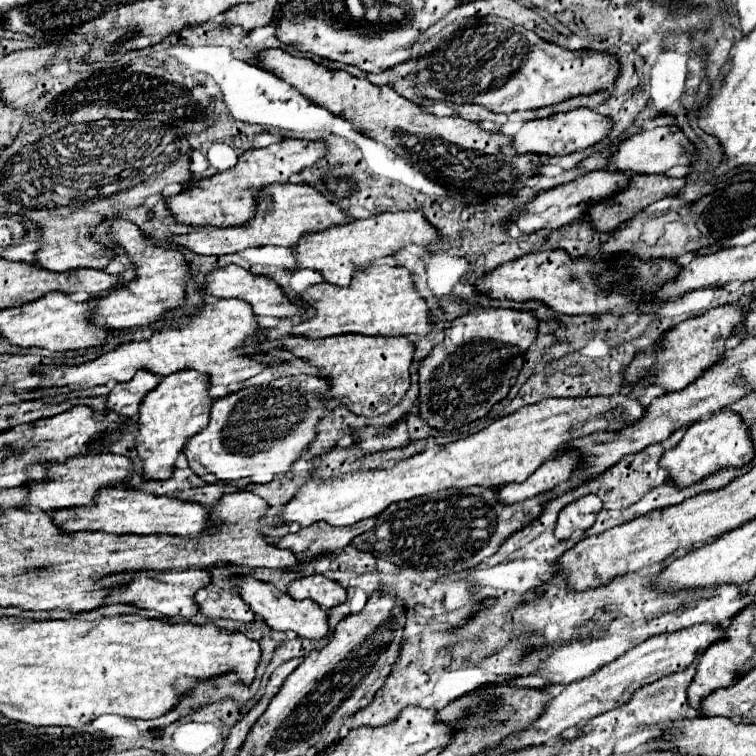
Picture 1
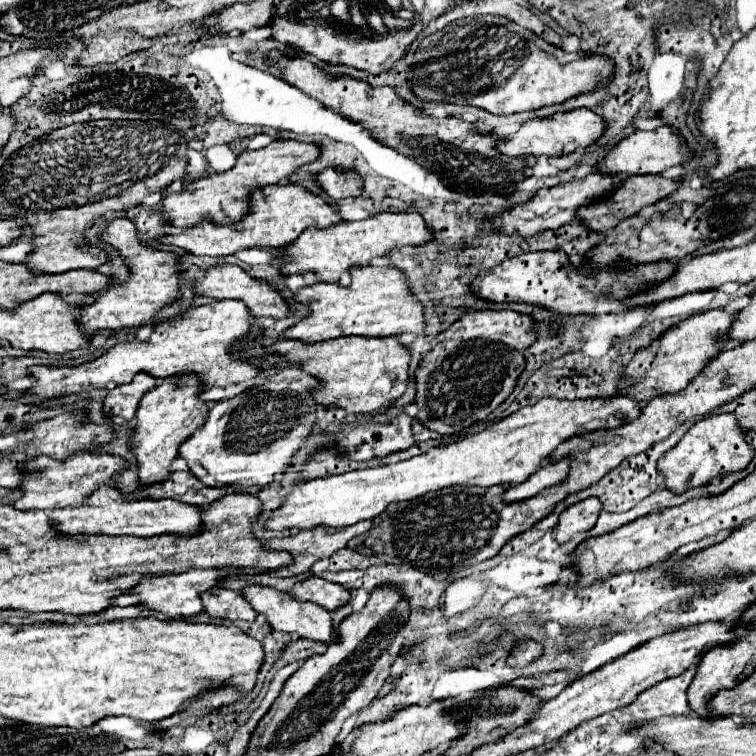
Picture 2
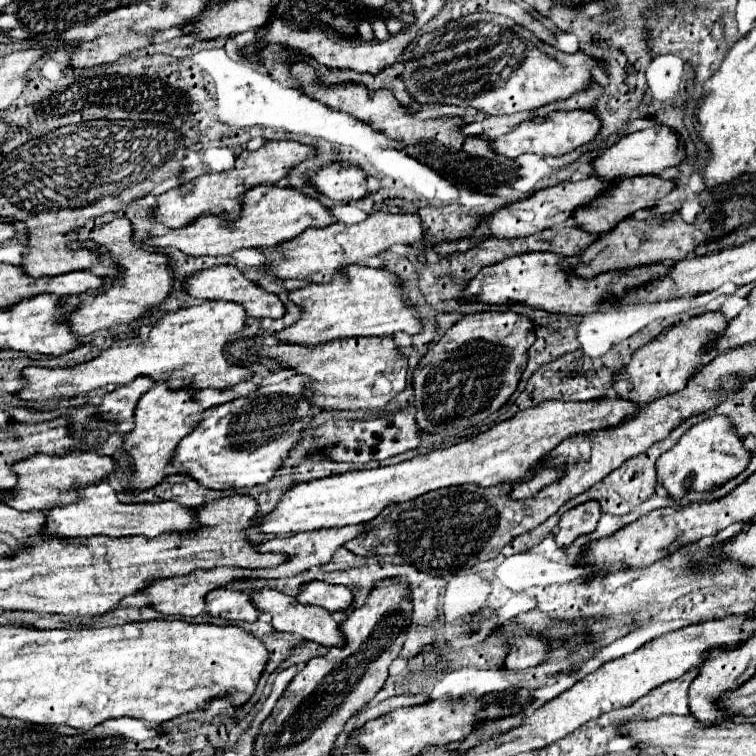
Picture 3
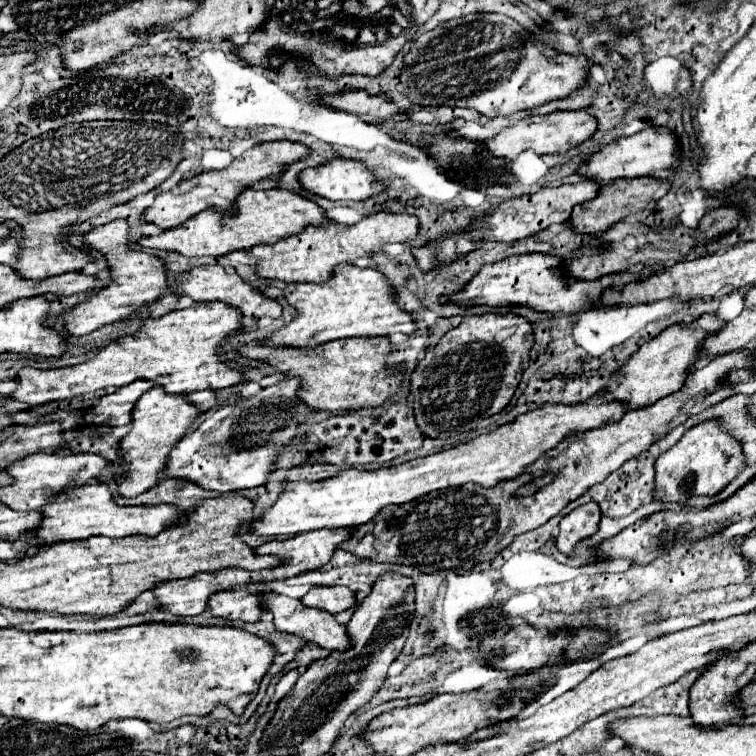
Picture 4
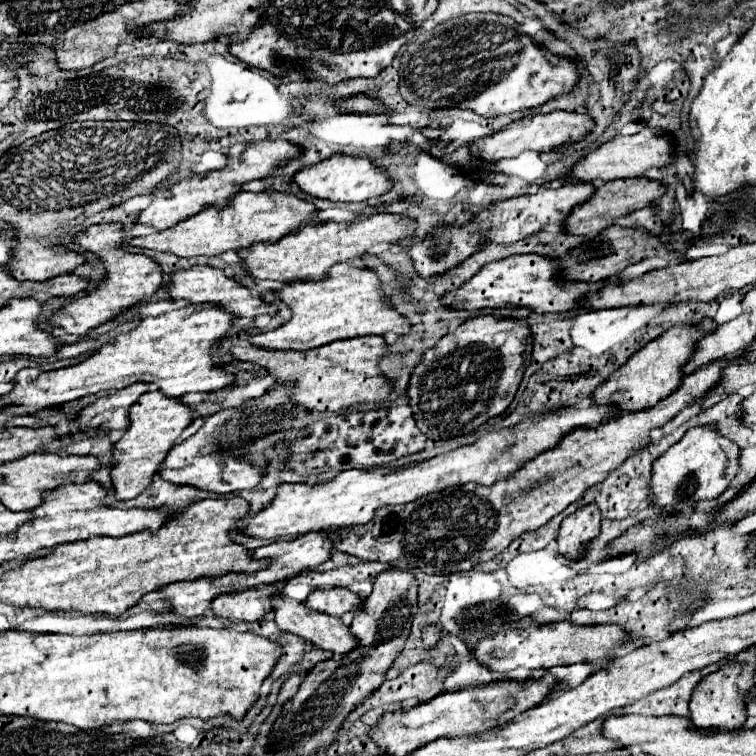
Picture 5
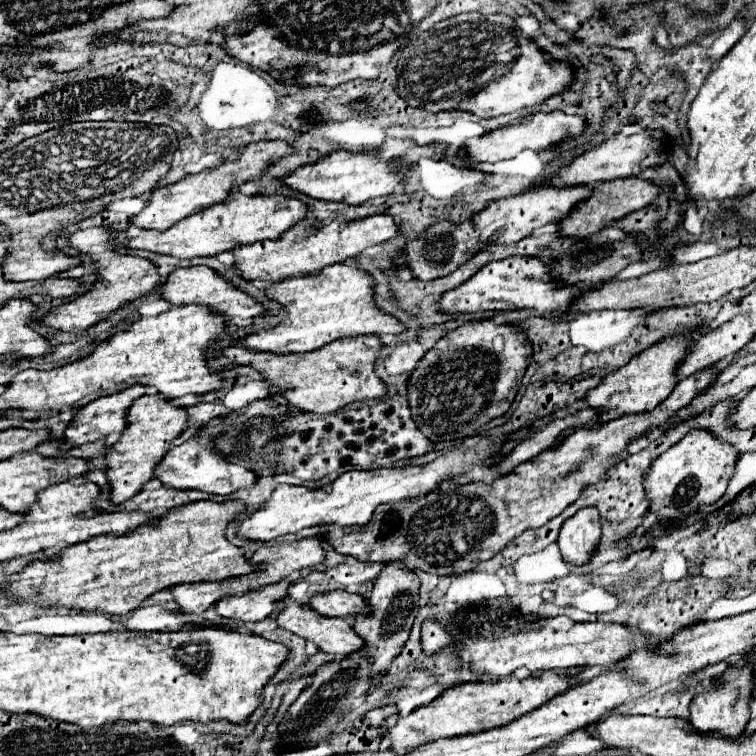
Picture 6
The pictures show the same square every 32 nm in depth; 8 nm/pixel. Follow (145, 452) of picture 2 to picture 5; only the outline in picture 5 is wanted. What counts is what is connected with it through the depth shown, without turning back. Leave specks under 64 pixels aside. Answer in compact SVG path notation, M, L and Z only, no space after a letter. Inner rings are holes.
M146 392L136 400L130 410L130 428L114 448L116 464L112 468L112 482L116 488L116 500L136 498L154 482L166 454L176 444L176 438L192 424L192 420L192 408L180 402L180 398L164 396L164 392Z

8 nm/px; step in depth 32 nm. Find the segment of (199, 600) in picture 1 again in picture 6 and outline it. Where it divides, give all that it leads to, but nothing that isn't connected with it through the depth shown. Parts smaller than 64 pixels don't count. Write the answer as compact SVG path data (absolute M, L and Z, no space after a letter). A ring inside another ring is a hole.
M286 578L278 584L264 586L260 590L250 590L240 596L224 596L214 604L214 610L222 618L238 620L238 622L258 622L264 620L272 612L272 604L276 600L286 598L286 588L294 578Z

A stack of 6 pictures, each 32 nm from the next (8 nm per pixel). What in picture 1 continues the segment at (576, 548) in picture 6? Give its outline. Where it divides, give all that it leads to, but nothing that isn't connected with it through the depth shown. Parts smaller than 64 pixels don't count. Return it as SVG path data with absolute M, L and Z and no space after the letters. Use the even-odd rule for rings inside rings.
M586 494L568 506L564 506L558 514L558 522L554 534L558 540L566 540L576 530L586 530L596 522L596 516L602 508L602 500L596 494Z

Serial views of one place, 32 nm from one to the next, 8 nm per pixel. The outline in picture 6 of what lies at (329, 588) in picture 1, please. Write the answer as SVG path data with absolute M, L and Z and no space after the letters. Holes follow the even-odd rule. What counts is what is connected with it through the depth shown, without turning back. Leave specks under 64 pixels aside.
M332 590L324 594L316 594L310 604L312 610L316 610L322 616L356 616L356 614L366 614L368 604L360 594L350 594L348 590Z

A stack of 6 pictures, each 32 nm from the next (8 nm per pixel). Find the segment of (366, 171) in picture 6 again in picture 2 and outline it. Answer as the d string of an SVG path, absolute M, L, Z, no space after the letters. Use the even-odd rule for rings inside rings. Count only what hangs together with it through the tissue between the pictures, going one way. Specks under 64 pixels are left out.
M326 168L318 176L318 184L332 196L334 200L352 198L362 192L362 184L354 172L336 172L334 168Z

